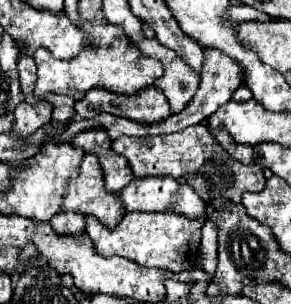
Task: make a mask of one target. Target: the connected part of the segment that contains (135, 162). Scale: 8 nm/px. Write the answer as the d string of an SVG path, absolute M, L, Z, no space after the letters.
M204 123L186 127L184 131L170 133L170 135L156 135L156 137L118 137L112 141L112 149L118 155L124 155L128 159L128 165L134 173L134 177L172 177L172 179L184 179L200 199L206 203L216 197L226 197L234 203L240 203L242 193L246 191L262 191L266 185L266 177L262 173L262 167L258 165L242 165L240 161L234 161L218 145L218 141L212 137L208 127Z

